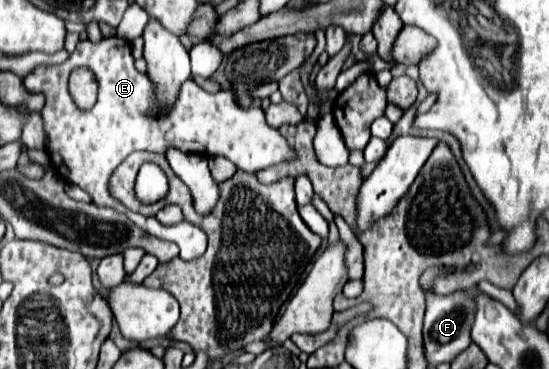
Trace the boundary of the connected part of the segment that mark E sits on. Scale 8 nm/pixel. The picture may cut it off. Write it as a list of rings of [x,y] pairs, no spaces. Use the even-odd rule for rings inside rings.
[[[118,36],[112,38],[104,38],[98,44],[84,40],[76,46],[74,54],[58,66],[36,66],[26,78],[24,78],[24,86],[32,92],[42,92],[46,94],[46,106],[42,108],[42,118],[44,118],[44,130],[46,130],[46,146],[48,146],[48,154],[52,158],[52,164],[56,166],[58,174],[62,176],[64,182],[70,184],[78,184],[82,190],[86,190],[92,196],[92,202],[96,202],[98,206],[108,206],[114,208],[120,214],[126,214],[134,224],[138,224],[144,232],[160,238],[160,240],[168,240],[178,244],[180,248],[180,256],[182,258],[198,258],[204,254],[206,250],[206,234],[202,230],[198,230],[196,224],[190,222],[180,222],[180,226],[164,226],[160,224],[156,218],[146,218],[142,214],[130,212],[128,208],[124,208],[118,200],[114,200],[108,192],[108,178],[110,174],[116,170],[116,166],[134,150],[150,150],[150,152],[166,152],[168,146],[176,146],[184,152],[196,152],[196,154],[204,154],[204,156],[226,156],[230,158],[238,168],[246,170],[246,172],[256,172],[260,168],[268,168],[280,160],[288,160],[292,158],[292,150],[286,144],[286,140],[278,134],[276,128],[270,128],[268,122],[264,120],[264,112],[258,106],[248,106],[242,108],[232,90],[220,90],[216,94],[206,92],[204,88],[200,88],[192,78],[184,82],[184,86],[180,86],[180,94],[176,98],[176,102],[172,102],[170,106],[164,106],[162,112],[152,112],[150,116],[150,108],[154,106],[156,100],[156,86],[150,82],[150,78],[146,74],[140,74],[134,68],[134,58],[130,52],[130,44]],[[84,66],[88,70],[92,70],[96,74],[98,80],[98,100],[94,104],[94,108],[90,110],[80,110],[76,106],[76,102],[72,100],[70,92],[68,92],[68,76],[72,72],[72,68]]]

